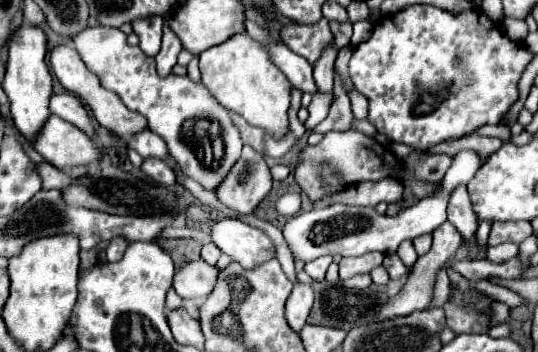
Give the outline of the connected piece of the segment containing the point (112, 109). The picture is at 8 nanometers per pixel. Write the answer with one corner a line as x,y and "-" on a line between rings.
70,44
54,46
54,48
50,50
50,68
52,68
52,72
56,74
58,82
60,82
68,92
76,94
78,98
82,98
82,100
90,106
94,118
96,118
104,128
112,130
114,134
118,134
118,136
124,138
124,140
130,138
130,134
136,134
138,130
144,130
144,128
146,128
148,122
146,122
144,116
140,116
138,112
128,110
128,108
122,104
122,100
120,100
114,92
102,88
102,84
98,82
96,74
92,74
92,72
86,68
86,64
82,62
82,58
80,58
80,54
74,50
74,46
70,46

